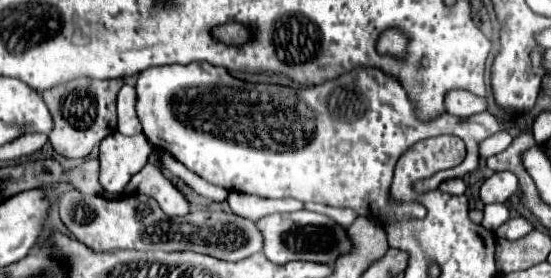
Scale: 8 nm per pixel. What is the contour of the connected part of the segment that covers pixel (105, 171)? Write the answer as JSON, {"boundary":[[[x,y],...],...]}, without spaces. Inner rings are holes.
{"boundary":[[[113,133],[101,141],[99,151],[99,183],[109,195],[123,195],[127,183],[135,173],[139,173],[153,145],[145,139],[145,135],[125,137],[121,133]]]}

